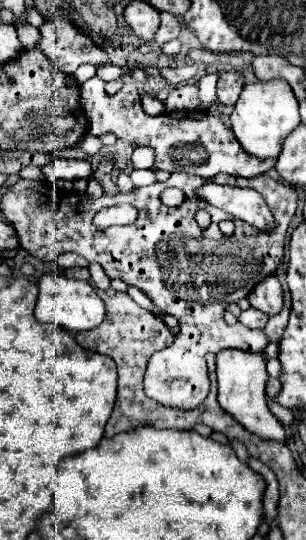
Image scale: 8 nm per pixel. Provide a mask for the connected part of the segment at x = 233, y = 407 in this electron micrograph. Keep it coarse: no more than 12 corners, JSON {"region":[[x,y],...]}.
{"region":[[220,350],[218,402],[248,432],[286,442],[266,406],[266,356]]}

